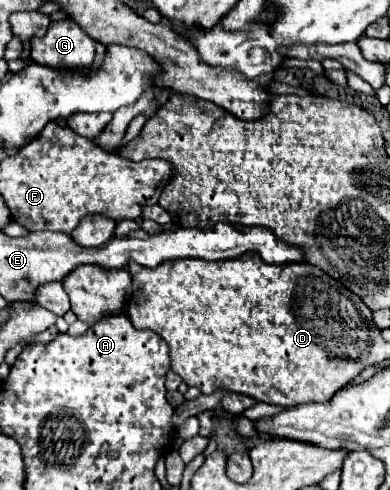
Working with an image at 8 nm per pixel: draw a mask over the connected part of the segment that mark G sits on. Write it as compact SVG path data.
M73 19L53 21L43 37L31 41L31 57L49 67L89 67L95 57L95 41Z

